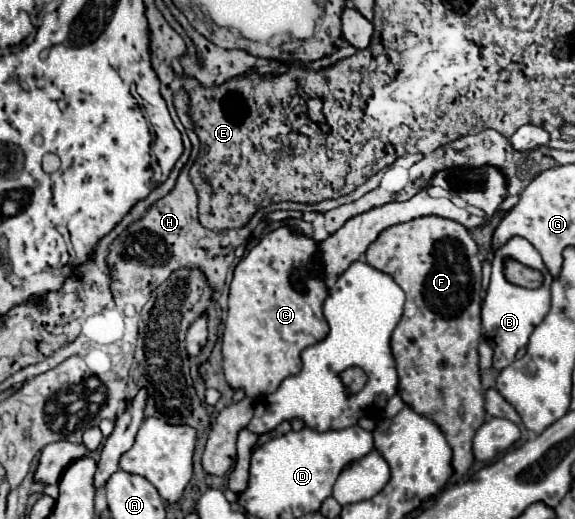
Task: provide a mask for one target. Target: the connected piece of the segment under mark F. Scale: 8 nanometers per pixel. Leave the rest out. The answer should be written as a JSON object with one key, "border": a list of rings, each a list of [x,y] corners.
{"border":[[[422,216],[404,224],[386,228],[366,250],[366,264],[386,272],[406,292],[404,318],[392,334],[392,354],[398,370],[398,394],[418,414],[430,418],[442,428],[454,456],[454,476],[450,482],[462,478],[474,462],[472,436],[484,424],[484,392],[480,384],[478,342],[480,342],[480,308],[482,308],[482,262],[472,234],[458,222],[440,216]]]}

